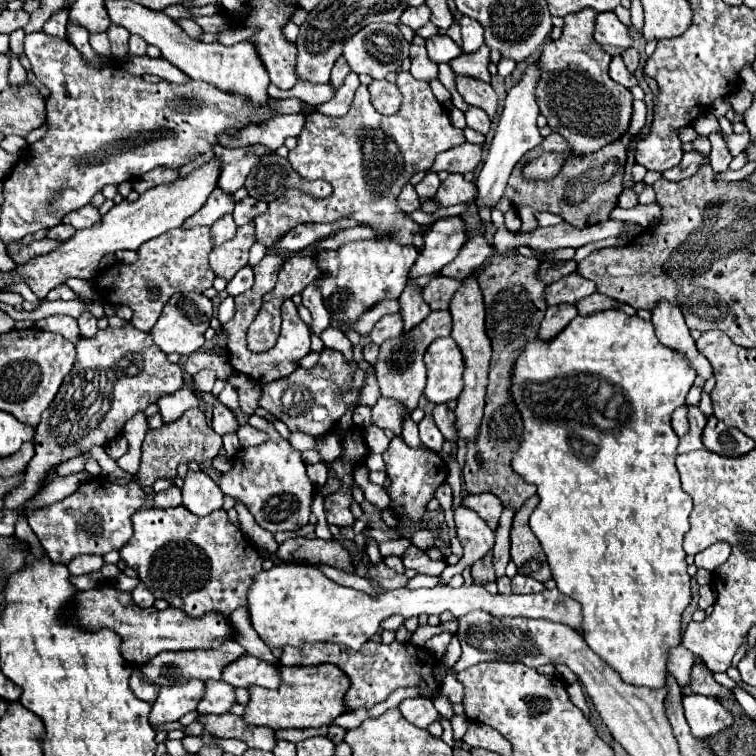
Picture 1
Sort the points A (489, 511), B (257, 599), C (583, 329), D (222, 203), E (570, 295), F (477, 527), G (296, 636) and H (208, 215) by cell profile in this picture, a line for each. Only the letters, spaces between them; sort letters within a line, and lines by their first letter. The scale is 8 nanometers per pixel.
A
B G
C
D H
E
F

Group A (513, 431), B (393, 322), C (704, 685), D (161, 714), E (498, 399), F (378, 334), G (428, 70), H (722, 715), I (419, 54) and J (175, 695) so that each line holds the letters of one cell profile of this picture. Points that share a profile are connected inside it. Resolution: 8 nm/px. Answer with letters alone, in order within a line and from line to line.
A E
B F
C
D J
G I
H

